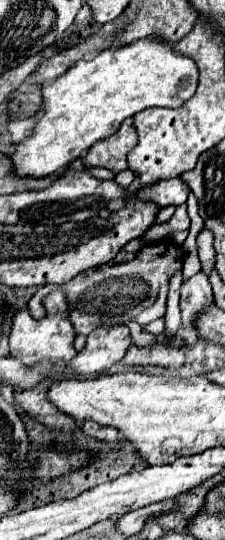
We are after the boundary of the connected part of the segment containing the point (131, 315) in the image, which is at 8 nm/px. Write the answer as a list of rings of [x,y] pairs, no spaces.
[[[158,241],[144,245],[138,253],[126,253],[124,249],[106,263],[106,267],[96,267],[82,275],[70,279],[70,283],[62,283],[62,287],[46,285],[40,287],[34,297],[28,301],[28,311],[32,317],[44,317],[44,297],[48,291],[60,289],[68,299],[68,319],[76,331],[76,335],[90,335],[98,327],[114,327],[128,325],[136,321],[138,325],[150,325],[152,321],[164,317],[166,313],[166,297],[170,287],[170,277],[182,271],[184,253],[170,241]]]

